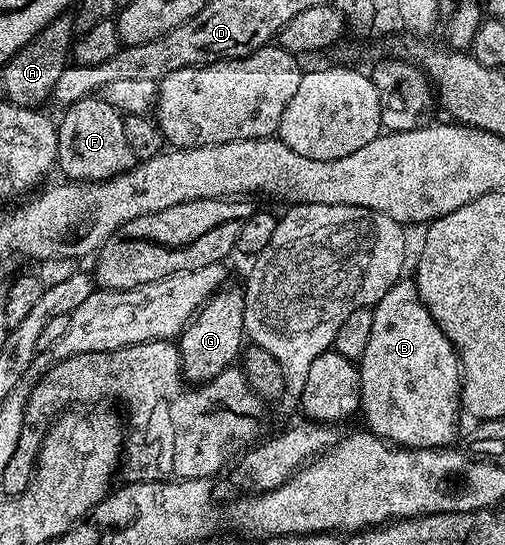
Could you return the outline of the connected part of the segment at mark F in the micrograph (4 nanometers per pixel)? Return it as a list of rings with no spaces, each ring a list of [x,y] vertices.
[[[99,95],[87,96],[67,105],[63,109],[64,117],[58,120],[58,154],[56,162],[59,171],[64,171],[69,181],[91,182],[93,180],[109,180],[123,172],[129,172],[137,163],[136,155],[130,150],[130,142],[126,142],[124,116],[110,102]]]

